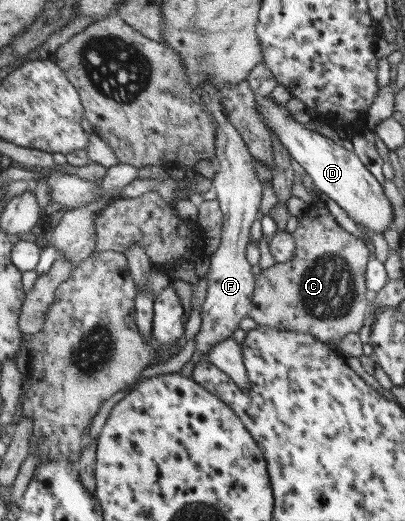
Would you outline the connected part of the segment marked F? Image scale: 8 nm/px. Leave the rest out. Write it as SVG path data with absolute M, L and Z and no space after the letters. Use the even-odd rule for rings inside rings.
M210 80L202 86L201 97L206 107L213 114L213 121L217 124L216 148L217 170L213 178L213 190L221 203L224 214L222 229L222 243L216 254L211 257L210 269L206 273L208 289L205 301L201 306L201 329L195 335L201 359L208 359L210 350L222 340L231 337L240 328L242 319L252 308L251 295L255 278L250 272L251 265L244 258L245 247L249 244L249 229L254 221L259 219L259 203L261 200L262 184L254 170L255 161L244 144L244 137L232 124L226 106L222 102L221 89L214 86Z

